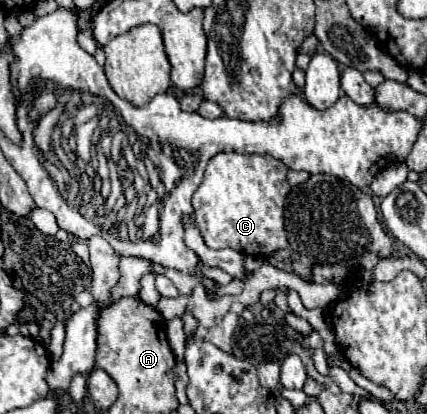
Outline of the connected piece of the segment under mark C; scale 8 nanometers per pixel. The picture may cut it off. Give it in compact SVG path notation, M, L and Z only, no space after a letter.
M218 153L208 161L204 181L194 193L192 205L196 215L196 225L204 237L204 243L212 249L234 249L254 257L270 257L274 251L288 247L288 237L284 229L284 199L290 193L286 179L286 165L272 155L236 155Z

